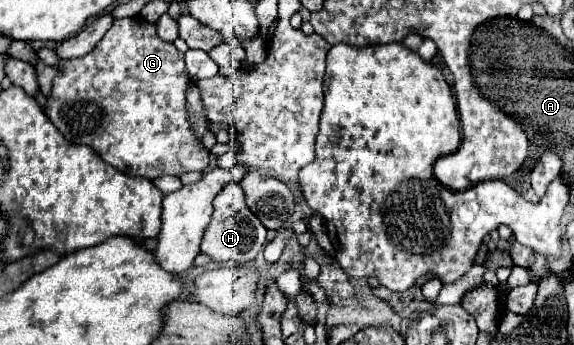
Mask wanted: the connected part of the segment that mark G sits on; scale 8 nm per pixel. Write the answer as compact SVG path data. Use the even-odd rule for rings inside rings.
M141 16L121 18L115 20L101 42L81 58L61 60L57 58L55 48L49 46L39 50L39 58L57 70L51 94L47 96L45 114L69 142L93 148L105 162L127 176L153 180L163 174L181 176L185 172L203 172L207 168L209 152L199 146L199 138L195 136L187 114L185 94L191 80L185 74L183 52L173 44L163 42L157 36L155 24Z

